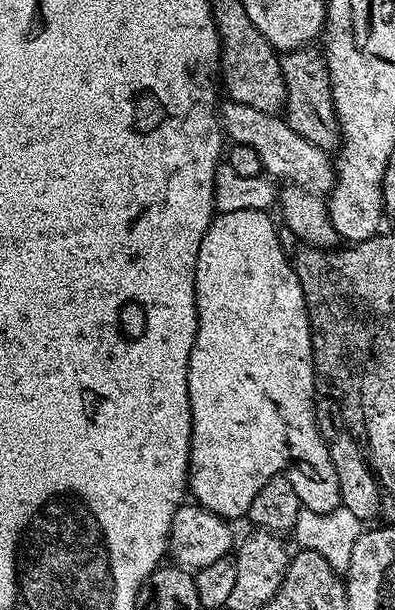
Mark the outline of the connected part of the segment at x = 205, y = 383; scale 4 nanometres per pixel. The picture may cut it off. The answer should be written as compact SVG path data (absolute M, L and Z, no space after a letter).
M246 210L245 212L216 213L211 219L209 228L201 240L201 248L197 252L197 272L195 273L195 307L197 308L197 336L193 340L193 348L189 356L189 404L191 405L191 464L189 467L189 494L198 505L204 506L218 518L236 520L243 518L253 504L253 496L261 492L261 488L275 474L286 473L293 482L293 492L297 492L300 503L306 509L317 512L333 512L341 505L341 490L337 484L337 472L333 469L330 445L317 432L315 423L315 400L317 387L315 382L315 361L313 360L313 344L311 343L311 325L303 299L303 289L295 271L292 259L281 252L280 241L277 240L277 222L265 210Z

